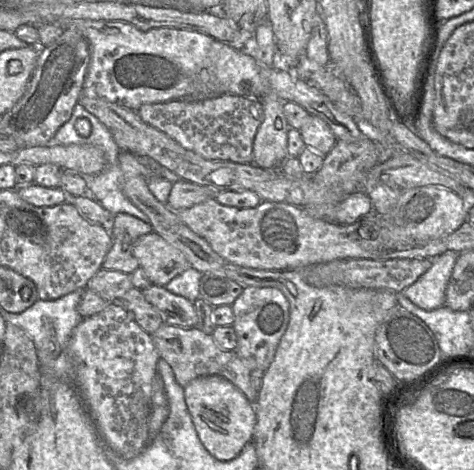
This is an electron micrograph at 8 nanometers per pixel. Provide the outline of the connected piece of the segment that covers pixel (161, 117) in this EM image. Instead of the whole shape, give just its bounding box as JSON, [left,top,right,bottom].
[136,94,264,164]

